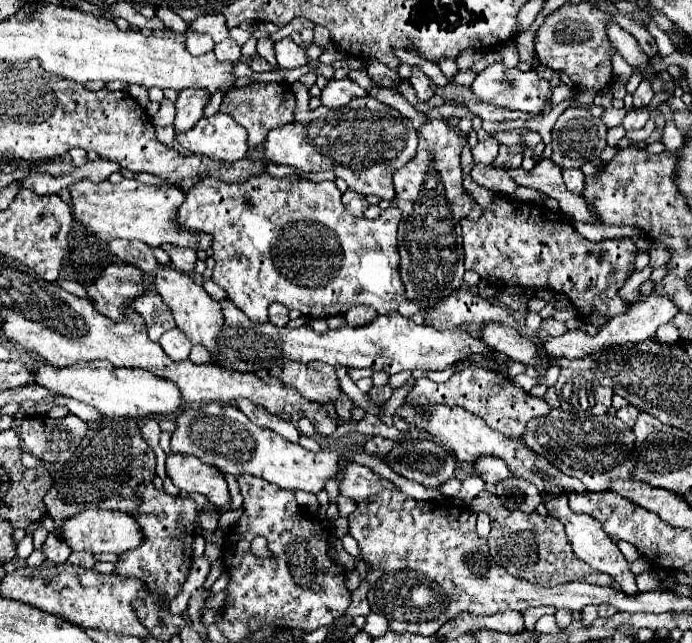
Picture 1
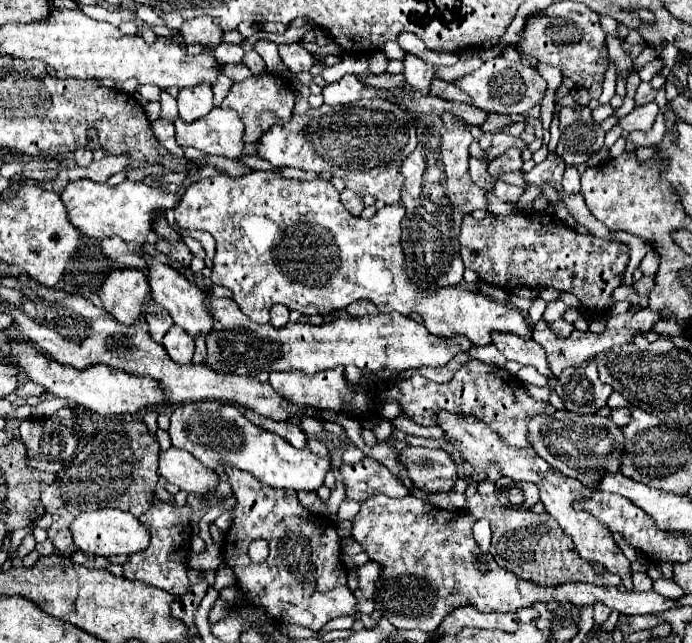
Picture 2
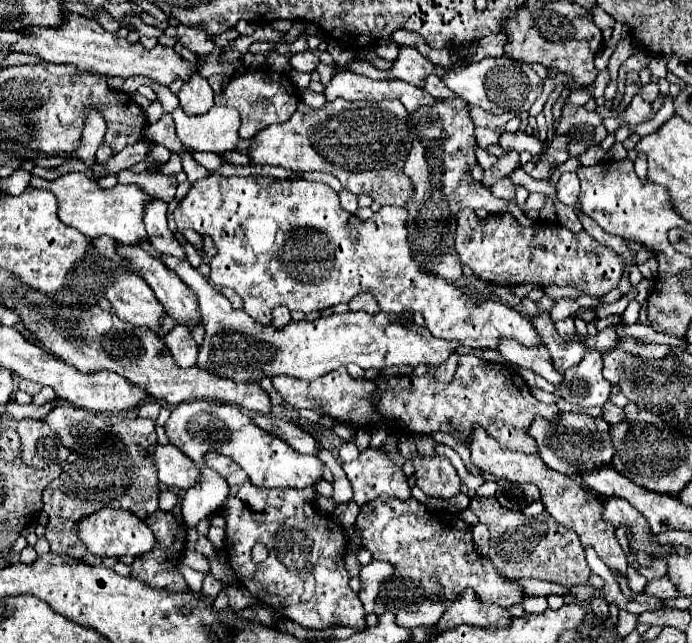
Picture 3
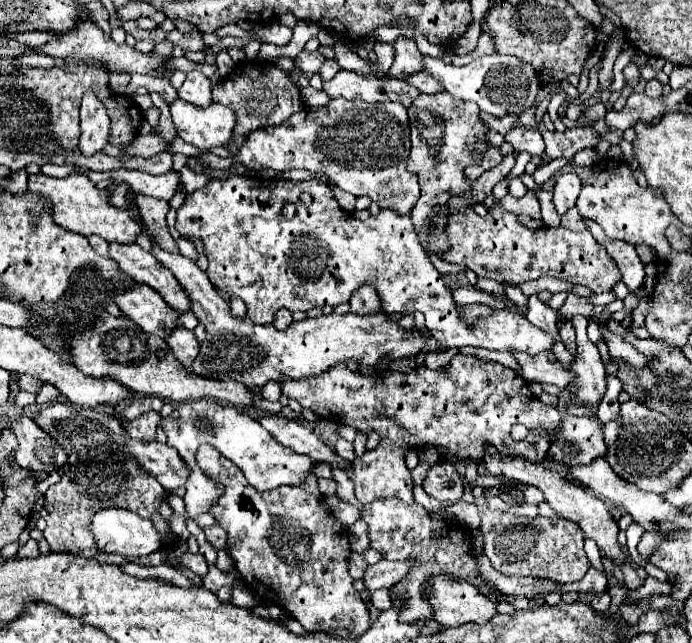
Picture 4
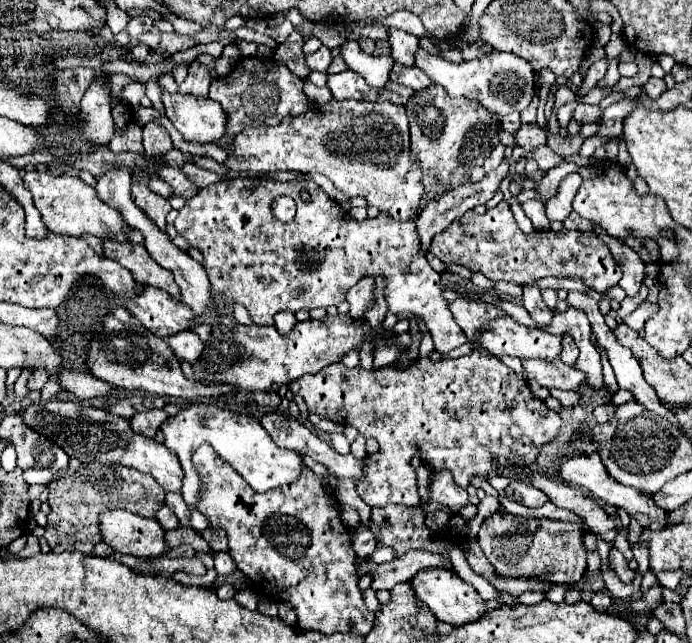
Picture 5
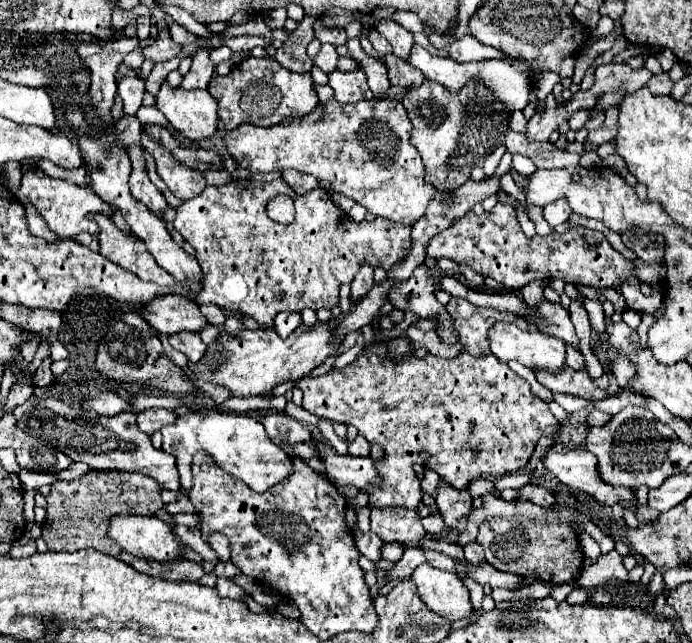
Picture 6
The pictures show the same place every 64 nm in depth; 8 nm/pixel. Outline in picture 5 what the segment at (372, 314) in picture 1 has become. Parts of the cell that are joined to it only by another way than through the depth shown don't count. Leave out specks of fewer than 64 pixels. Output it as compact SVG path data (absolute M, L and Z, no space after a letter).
M364 276L358 280L356 286L350 288L350 292L346 294L346 300L350 304L350 316L362 316L368 306L374 302L374 278L372 276Z

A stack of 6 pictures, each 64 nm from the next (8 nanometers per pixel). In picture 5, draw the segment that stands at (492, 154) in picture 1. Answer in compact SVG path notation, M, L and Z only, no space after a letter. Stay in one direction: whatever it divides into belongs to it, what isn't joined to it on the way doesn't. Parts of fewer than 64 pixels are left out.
M534 122L534 124L524 124L516 132L516 140L518 140L518 146L522 146L524 150L532 150L538 144L546 142L546 134L548 134L548 126L538 126Z

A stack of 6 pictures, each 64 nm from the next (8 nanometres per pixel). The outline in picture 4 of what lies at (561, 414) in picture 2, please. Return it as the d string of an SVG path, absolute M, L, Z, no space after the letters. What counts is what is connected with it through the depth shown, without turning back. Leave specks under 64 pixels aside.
M568 416L560 428L550 432L548 456L568 464L590 464L592 458L604 456L606 444L600 436L602 424L588 416Z

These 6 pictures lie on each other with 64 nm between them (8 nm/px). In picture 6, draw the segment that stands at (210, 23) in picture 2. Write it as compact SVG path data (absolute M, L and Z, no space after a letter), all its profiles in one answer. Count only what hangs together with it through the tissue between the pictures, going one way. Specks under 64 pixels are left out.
M160 30L160 38L152 46L144 48L144 60L152 60L154 64L166 62L178 54L180 54L180 46L172 42L168 30Z

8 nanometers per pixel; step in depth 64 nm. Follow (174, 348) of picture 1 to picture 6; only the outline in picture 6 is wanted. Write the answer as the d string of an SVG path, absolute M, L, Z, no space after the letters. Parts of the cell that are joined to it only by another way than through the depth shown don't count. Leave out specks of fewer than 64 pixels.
M178 332L178 334L172 334L168 340L172 348L184 352L190 362L198 362L206 352L206 344L202 342L198 332Z

